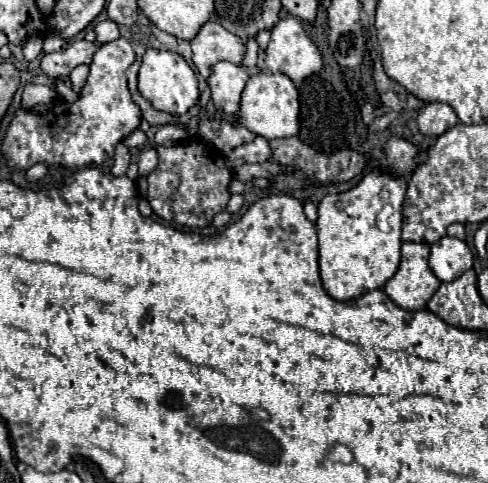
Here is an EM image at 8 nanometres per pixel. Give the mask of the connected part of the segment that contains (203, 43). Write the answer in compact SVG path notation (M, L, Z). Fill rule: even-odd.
M208 20L200 32L190 40L192 46L192 62L200 70L204 78L208 78L210 68L220 62L228 60L232 64L242 64L246 46L234 34L228 34L218 22Z

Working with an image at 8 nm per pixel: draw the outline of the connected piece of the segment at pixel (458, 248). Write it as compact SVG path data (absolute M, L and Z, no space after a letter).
M444 236L440 242L430 246L430 268L438 280L450 282L472 268L472 252L466 242Z

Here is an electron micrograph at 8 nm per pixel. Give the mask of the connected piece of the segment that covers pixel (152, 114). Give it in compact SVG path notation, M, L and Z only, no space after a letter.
M134 92L132 98L134 98L134 102L140 106L142 116L150 122L150 126L162 126L162 124L174 122L174 116L170 116L170 114L166 114L166 112L160 112L160 110L152 108L152 104L150 104L146 98L142 98L140 92Z

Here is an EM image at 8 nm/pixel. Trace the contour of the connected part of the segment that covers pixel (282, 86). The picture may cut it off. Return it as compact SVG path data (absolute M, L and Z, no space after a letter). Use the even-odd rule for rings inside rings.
M258 72L250 76L242 92L238 122L244 128L248 128L252 134L262 136L266 140L286 138L298 134L298 112L300 112L300 104L298 104L298 90L294 88L294 82L284 74Z

